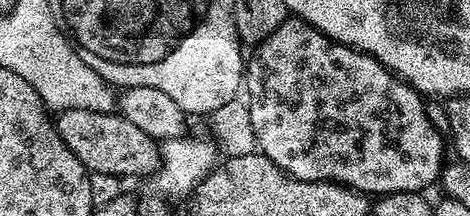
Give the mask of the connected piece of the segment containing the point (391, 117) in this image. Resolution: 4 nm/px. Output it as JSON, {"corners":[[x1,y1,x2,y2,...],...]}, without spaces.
{"corners":[[286,17,283,21,283,25,279,25,279,29,275,29,275,33,271,33,269,37,263,40,261,43,256,44,252,48,253,56,248,56,247,66,243,76,243,91,247,96,249,94,249,99,247,98,247,106,249,112,251,113,251,129,255,129,255,137,257,138,257,146,259,148,260,154,266,155,269,160,271,160,275,165,279,165,287,174,292,175,295,179,305,179,309,183,343,183,346,187,353,188,354,191,360,191,362,193,368,193,373,197,380,197,383,195,390,195,391,193,403,193,404,191,420,191,424,192,425,187,429,187,438,182,441,178,441,172,443,164,446,162,445,159,445,147,447,151,447,143,443,140,442,132,437,131,435,125,428,120,427,113,425,112,426,100,423,98,421,92,416,91,413,87,410,87,409,84,401,80,400,75,394,75,393,72,387,70,387,68,379,62,374,55,368,55,362,51,357,51,354,47,348,47,342,43,336,43,334,39,328,39,322,31,312,27,307,21,298,19,296,17]]}

